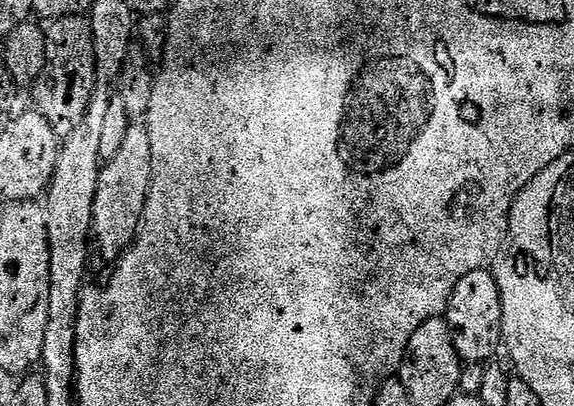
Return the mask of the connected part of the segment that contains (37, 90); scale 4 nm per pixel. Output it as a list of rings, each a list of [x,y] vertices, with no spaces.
[[[85,16],[59,17],[53,22],[51,29],[45,30],[46,35],[46,66],[33,86],[36,109],[48,121],[59,138],[65,139],[74,132],[86,117],[90,100],[96,84],[96,58],[94,56],[94,36],[90,30],[89,20]]]

